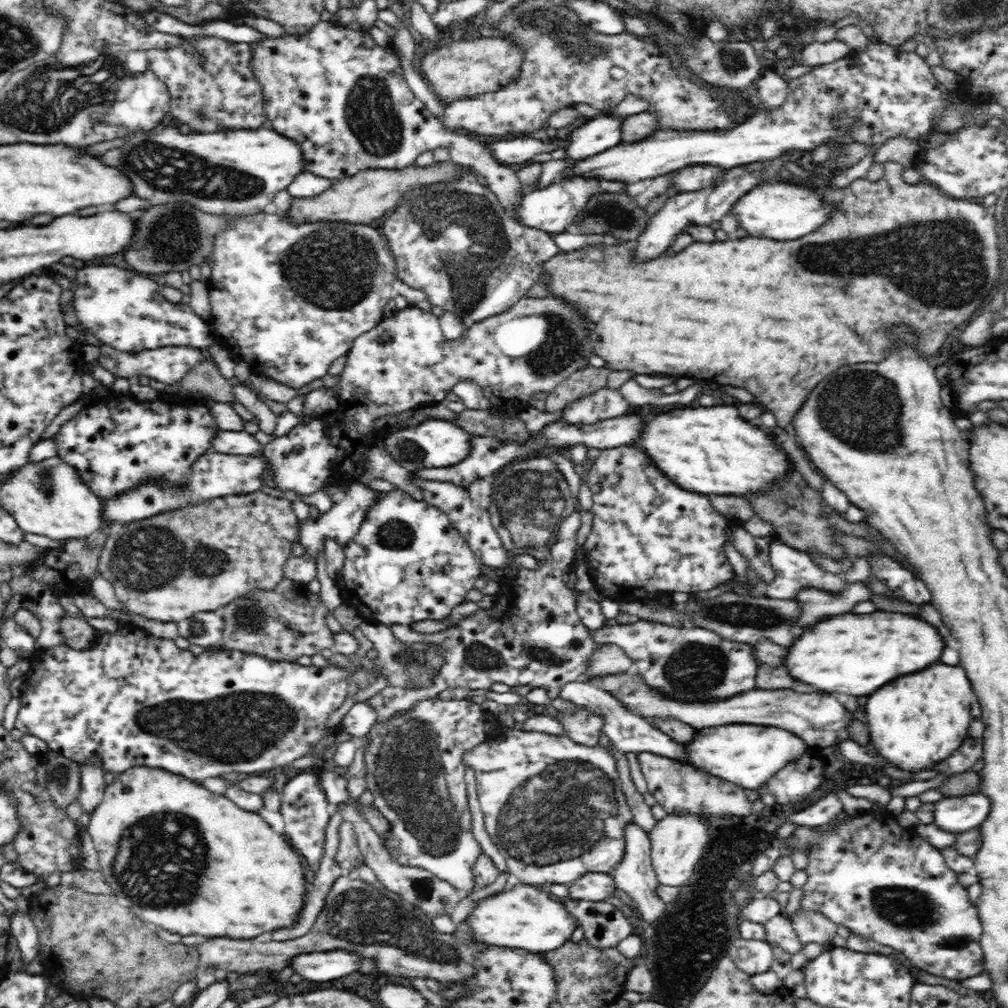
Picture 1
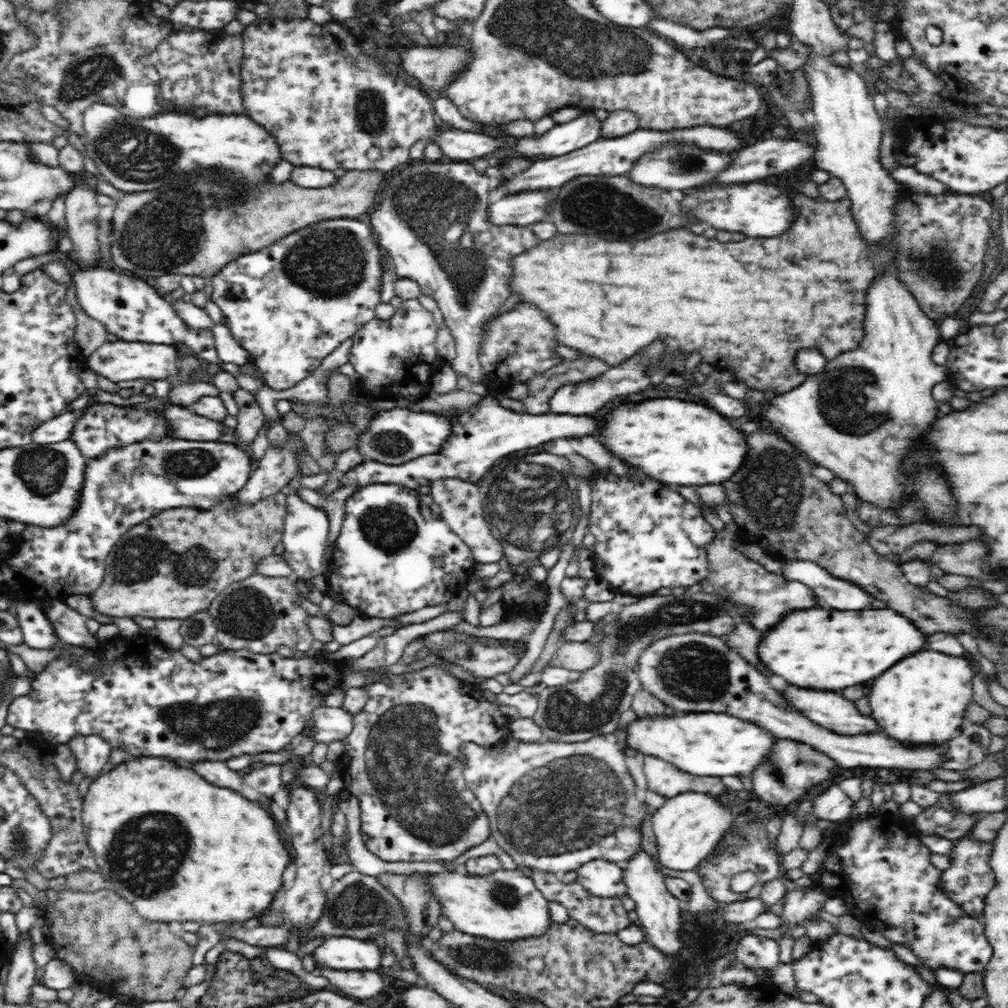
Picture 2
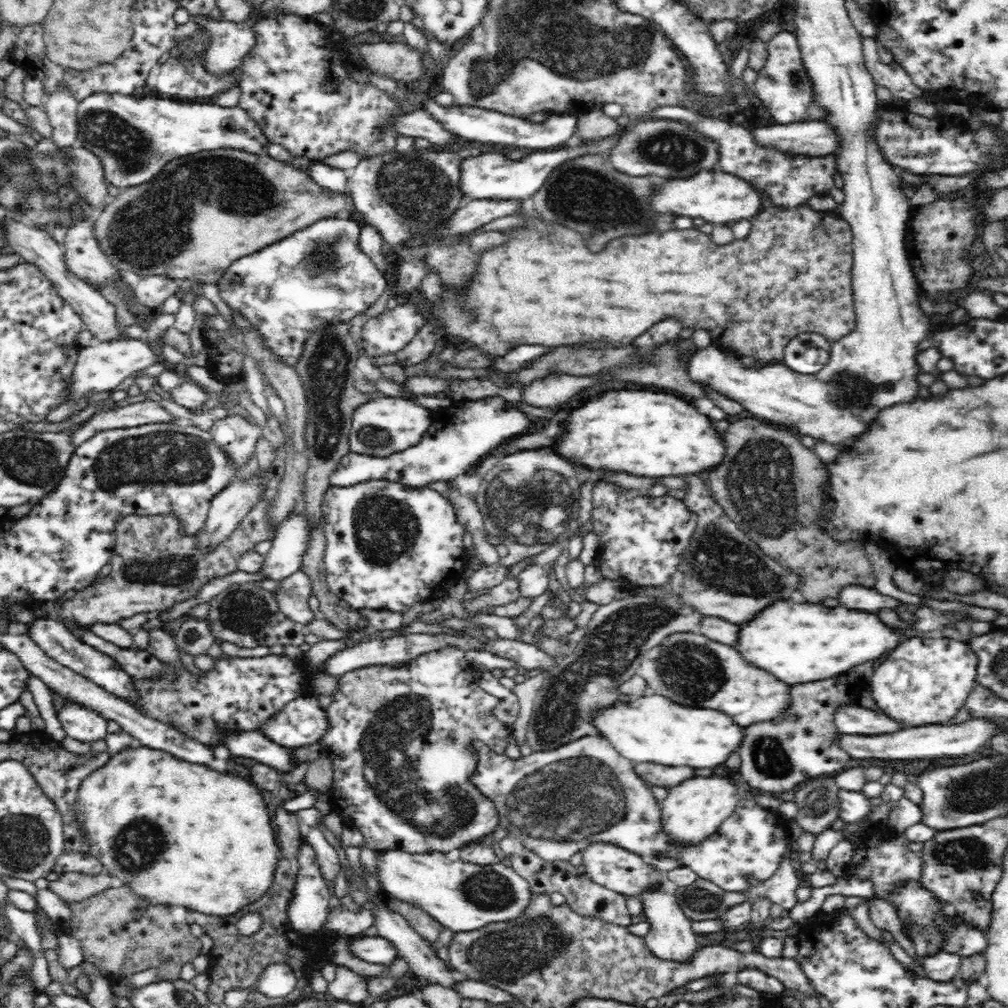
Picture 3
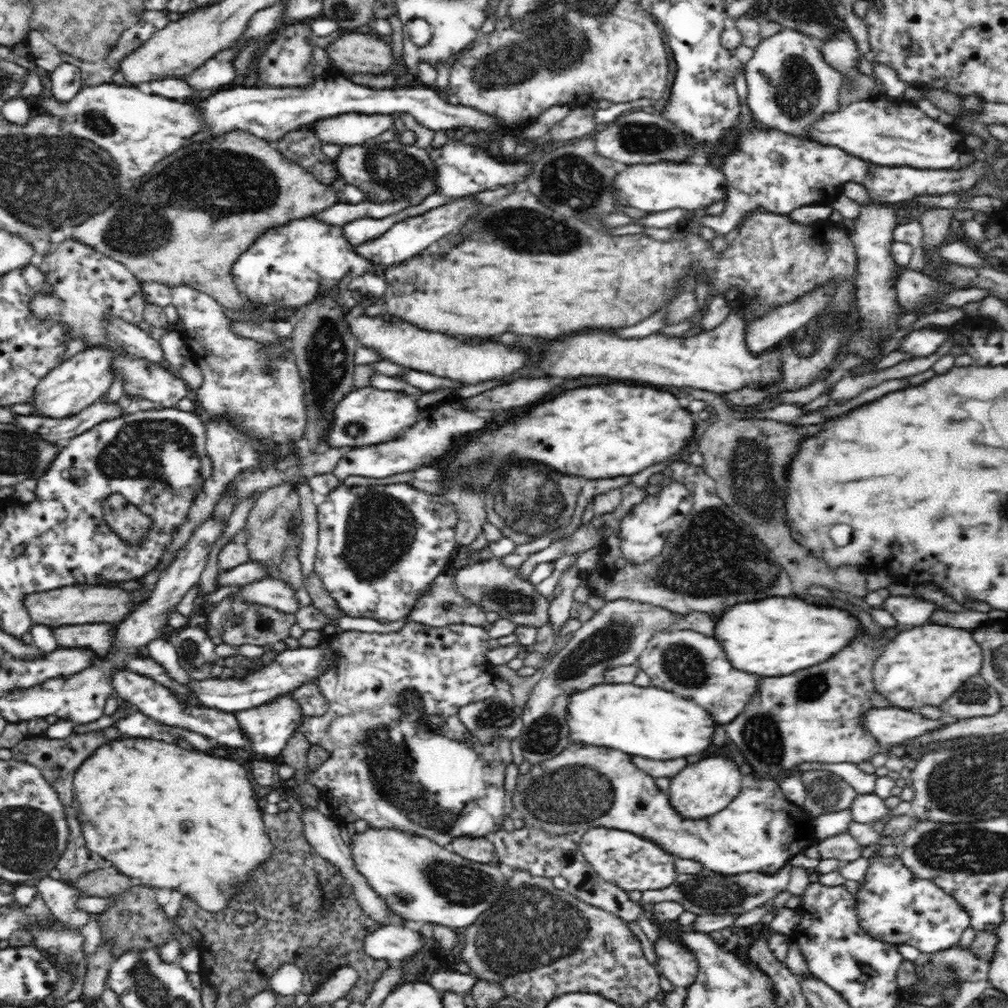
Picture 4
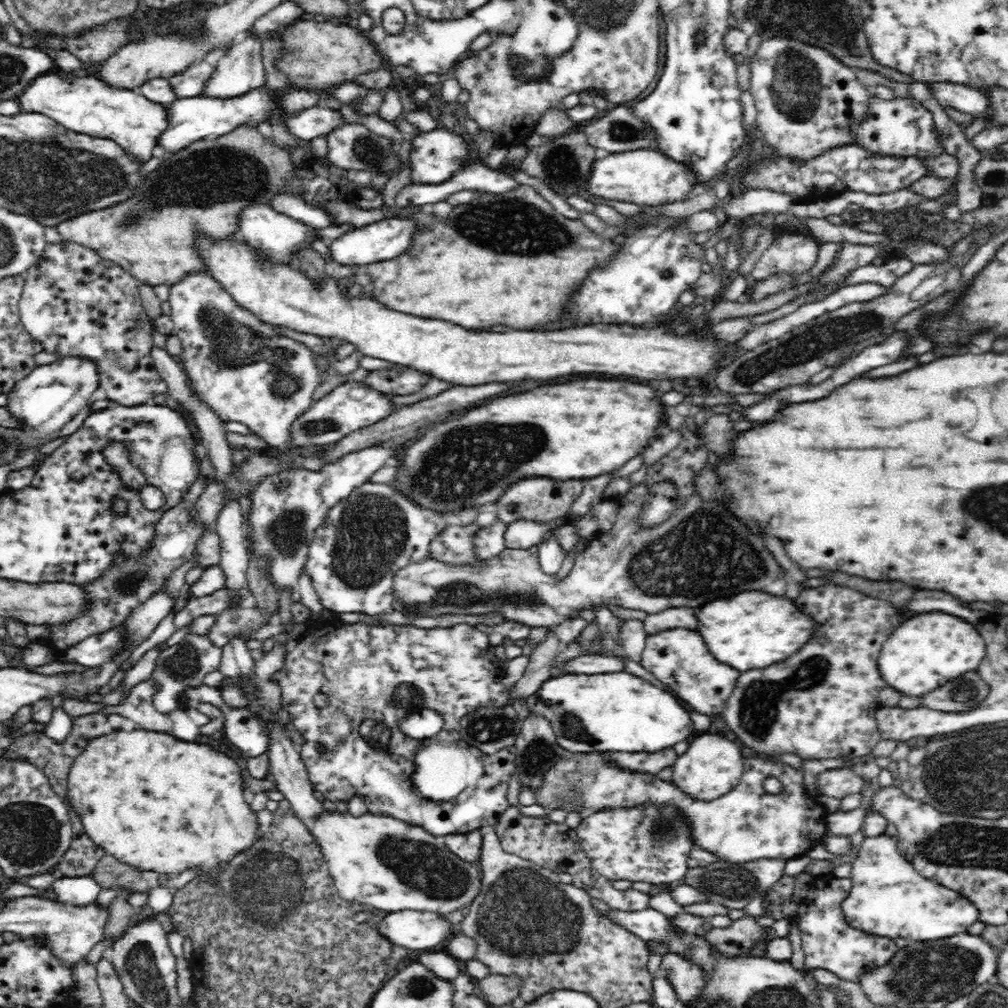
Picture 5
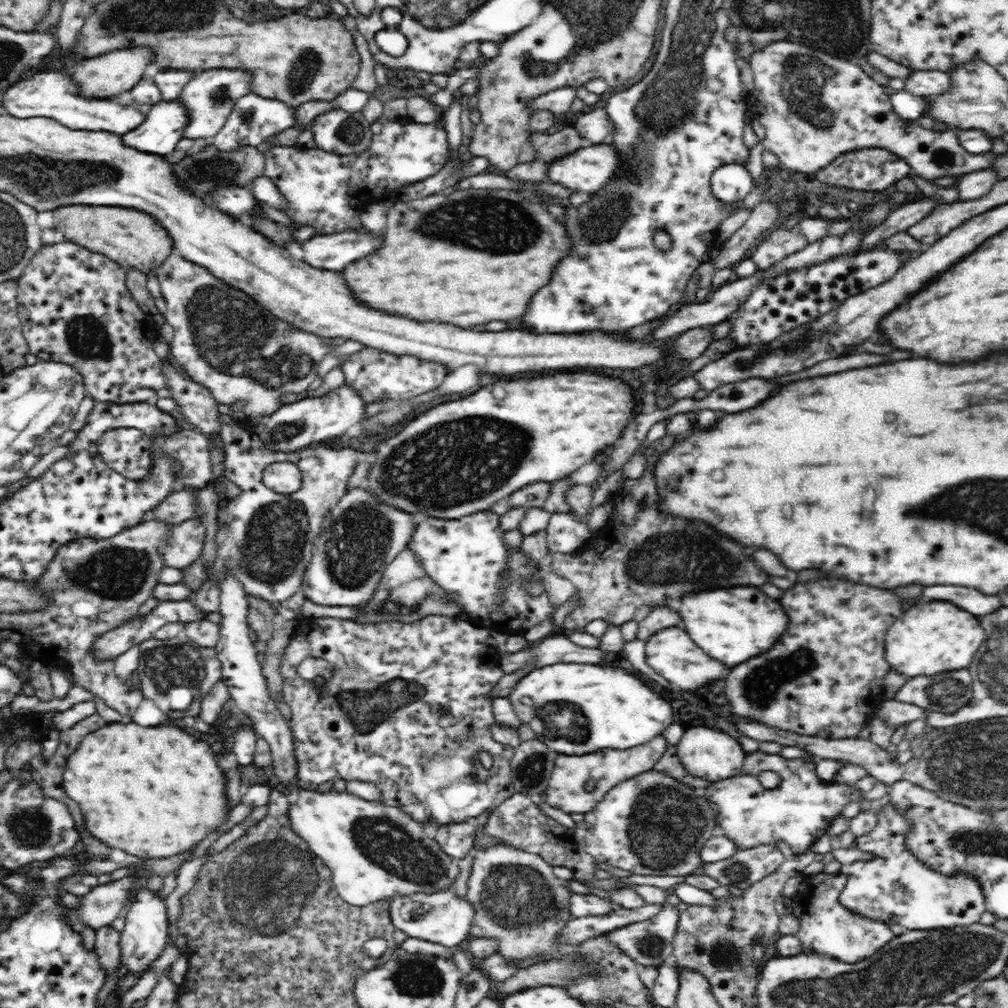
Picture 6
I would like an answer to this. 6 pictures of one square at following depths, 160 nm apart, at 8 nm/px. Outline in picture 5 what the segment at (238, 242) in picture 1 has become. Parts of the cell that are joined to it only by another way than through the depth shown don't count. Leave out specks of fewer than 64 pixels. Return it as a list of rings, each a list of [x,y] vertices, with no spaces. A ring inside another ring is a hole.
[[[263,202],[248,204],[238,214],[238,219],[240,226],[238,234],[243,237],[246,243],[252,248],[260,249],[260,252],[266,253],[268,257],[272,257],[272,261],[279,261],[280,264],[294,263],[294,260],[297,260],[296,253],[302,249],[312,249],[312,243],[321,240],[319,232],[317,232],[318,228],[290,218]]]

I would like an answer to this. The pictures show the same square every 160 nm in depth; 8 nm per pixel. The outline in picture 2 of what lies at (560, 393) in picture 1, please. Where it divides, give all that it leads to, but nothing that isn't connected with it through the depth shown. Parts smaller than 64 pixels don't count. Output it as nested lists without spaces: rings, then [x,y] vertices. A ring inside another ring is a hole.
[[[584,355],[577,360],[564,359],[557,367],[536,375],[527,382],[529,396],[523,399],[526,412],[532,415],[550,413],[550,399],[556,390],[582,381],[601,377],[609,369],[606,362]]]

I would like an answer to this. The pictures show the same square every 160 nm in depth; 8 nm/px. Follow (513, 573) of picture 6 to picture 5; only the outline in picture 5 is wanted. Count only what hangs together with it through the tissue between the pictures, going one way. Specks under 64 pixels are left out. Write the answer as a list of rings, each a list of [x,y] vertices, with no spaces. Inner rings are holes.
[[[455,522],[446,526],[444,530],[430,541],[429,552],[432,559],[446,564],[480,565],[475,558],[472,538],[479,532],[475,522],[470,525],[458,525]]]

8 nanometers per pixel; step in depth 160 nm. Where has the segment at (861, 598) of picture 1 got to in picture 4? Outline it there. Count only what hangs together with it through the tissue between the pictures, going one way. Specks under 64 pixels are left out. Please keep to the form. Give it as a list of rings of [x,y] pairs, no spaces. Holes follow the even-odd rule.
[[[691,460],[674,461],[672,466],[668,466],[662,476],[670,476],[681,483],[693,499],[691,514],[680,528],[674,530],[665,541],[664,552],[654,558],[654,561],[646,565],[631,565],[621,552],[620,538],[616,534],[616,529],[630,512],[631,508],[643,502],[646,497],[645,489],[634,488],[626,485],[620,489],[622,503],[620,506],[608,514],[601,516],[601,522],[609,525],[615,533],[608,537],[604,544],[604,551],[599,556],[599,561],[594,569],[582,574],[582,584],[588,587],[593,595],[599,595],[606,601],[618,599],[630,599],[641,603],[652,604],[654,607],[667,608],[676,614],[690,614],[690,612],[706,612],[712,616],[720,616],[728,604],[738,604],[744,600],[764,600],[764,596],[792,596],[792,581],[780,562],[772,558],[768,548],[754,536],[752,528],[742,522],[716,493],[715,480],[707,475],[706,469],[696,467]]]

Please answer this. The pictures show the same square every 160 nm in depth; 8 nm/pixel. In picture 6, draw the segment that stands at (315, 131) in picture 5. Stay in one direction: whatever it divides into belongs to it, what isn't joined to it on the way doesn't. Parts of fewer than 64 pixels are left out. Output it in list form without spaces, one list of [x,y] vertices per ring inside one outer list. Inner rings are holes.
[[[256,93],[245,94],[235,102],[224,126],[211,142],[222,151],[236,151],[244,146],[257,147],[283,130],[299,127],[301,124],[297,121],[296,111],[296,107],[288,106],[285,102],[264,98]]]

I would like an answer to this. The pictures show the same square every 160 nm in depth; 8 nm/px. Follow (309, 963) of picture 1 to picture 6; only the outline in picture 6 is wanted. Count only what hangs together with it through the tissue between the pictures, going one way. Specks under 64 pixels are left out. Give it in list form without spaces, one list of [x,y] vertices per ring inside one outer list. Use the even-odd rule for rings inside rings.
[[[430,892],[430,896],[398,895],[391,900],[388,912],[395,930],[401,930],[410,938],[441,944],[442,947],[460,946],[462,940],[466,941],[470,937],[471,926],[475,920],[474,906],[468,904],[466,900],[456,898],[452,892],[444,894]]]

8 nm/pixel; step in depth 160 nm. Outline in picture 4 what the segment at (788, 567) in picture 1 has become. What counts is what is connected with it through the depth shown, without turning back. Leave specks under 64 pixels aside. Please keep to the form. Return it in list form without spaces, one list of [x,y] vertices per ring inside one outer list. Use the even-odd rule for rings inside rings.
[[[890,595],[885,598],[879,608],[890,612],[903,629],[927,624],[929,616],[932,616],[937,609],[934,603],[914,597],[914,595],[907,597]]]

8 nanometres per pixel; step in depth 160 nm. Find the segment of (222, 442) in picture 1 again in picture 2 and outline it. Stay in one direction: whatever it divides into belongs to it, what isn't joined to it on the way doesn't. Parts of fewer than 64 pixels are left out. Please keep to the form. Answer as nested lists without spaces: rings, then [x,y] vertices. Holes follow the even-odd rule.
[[[167,403],[163,415],[173,430],[173,436],[180,439],[222,442],[226,433],[222,424],[196,414],[192,408]]]

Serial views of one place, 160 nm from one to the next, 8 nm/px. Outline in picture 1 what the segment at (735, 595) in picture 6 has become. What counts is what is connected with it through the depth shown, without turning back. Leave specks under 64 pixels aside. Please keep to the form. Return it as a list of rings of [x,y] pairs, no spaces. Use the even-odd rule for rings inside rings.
[[[844,614],[822,620],[814,630],[808,628],[790,648],[786,668],[796,680],[820,690],[866,696],[904,672],[920,672],[920,668],[938,662],[942,650],[944,640],[938,630],[908,614]]]

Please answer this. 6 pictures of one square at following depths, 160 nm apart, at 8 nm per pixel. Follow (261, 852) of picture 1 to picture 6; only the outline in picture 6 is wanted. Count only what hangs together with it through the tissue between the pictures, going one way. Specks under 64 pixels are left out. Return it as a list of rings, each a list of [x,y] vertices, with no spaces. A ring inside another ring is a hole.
[[[121,722],[106,724],[84,737],[84,740],[80,743],[80,748],[68,757],[63,773],[63,787],[68,798],[78,803],[85,820],[85,828],[90,835],[96,837],[111,849],[120,849],[144,859],[165,859],[182,853],[192,853],[206,836],[219,830],[228,821],[230,811],[234,806],[231,806],[229,800],[227,800],[225,785],[227,779],[225,776],[226,774],[218,765],[218,758],[212,747],[206,741],[192,738],[186,730],[180,732],[178,728],[174,728],[174,730],[172,728],[142,728],[136,723]]]

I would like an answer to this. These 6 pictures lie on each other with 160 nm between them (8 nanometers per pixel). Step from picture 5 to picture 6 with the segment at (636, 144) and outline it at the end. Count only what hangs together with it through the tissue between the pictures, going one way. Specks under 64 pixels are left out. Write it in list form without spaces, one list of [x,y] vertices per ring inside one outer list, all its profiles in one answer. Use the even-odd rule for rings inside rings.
[[[604,108],[582,113],[573,126],[591,145],[608,145],[614,140],[614,123]]]

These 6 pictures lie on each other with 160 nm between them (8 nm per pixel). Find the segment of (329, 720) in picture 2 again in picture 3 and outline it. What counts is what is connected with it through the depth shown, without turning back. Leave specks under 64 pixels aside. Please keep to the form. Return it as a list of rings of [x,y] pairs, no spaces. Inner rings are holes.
[[[306,696],[288,703],[265,724],[263,733],[291,750],[320,743],[328,729],[327,709],[319,705],[316,696]]]

